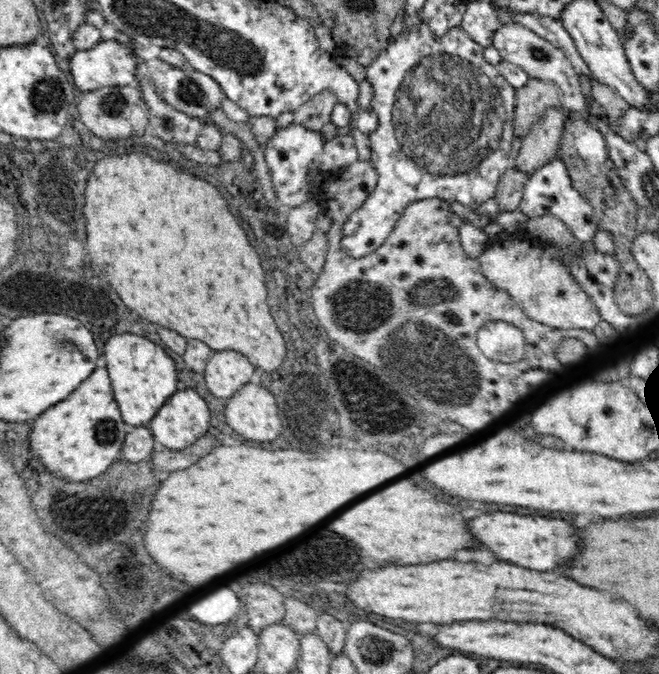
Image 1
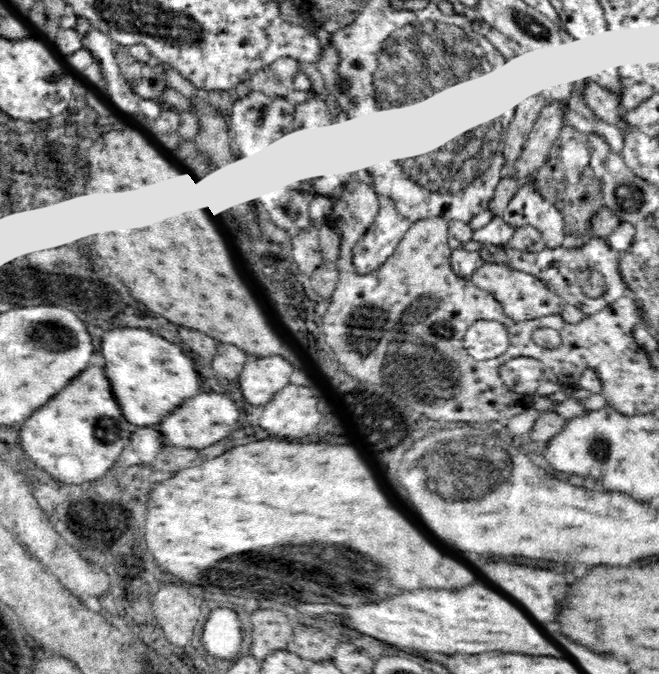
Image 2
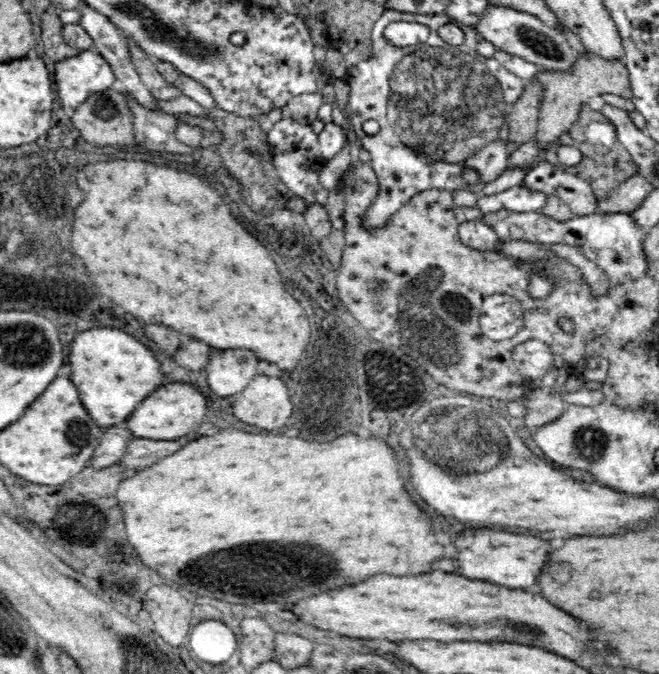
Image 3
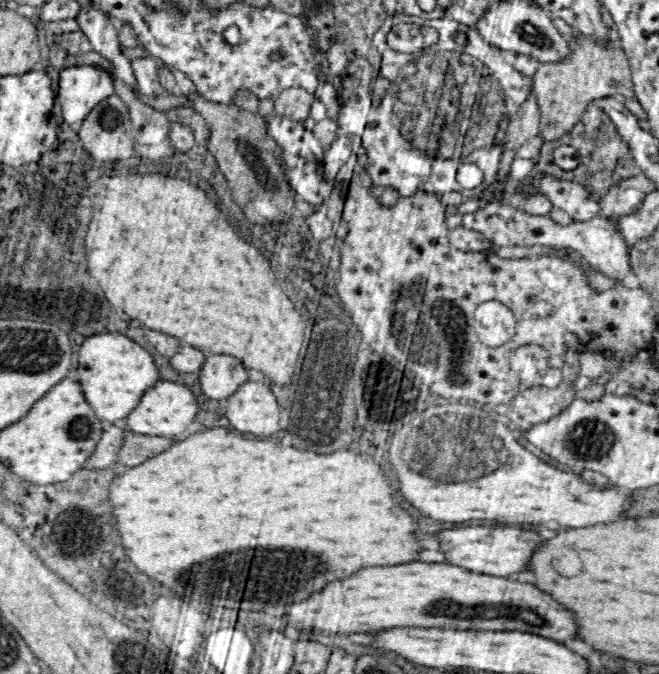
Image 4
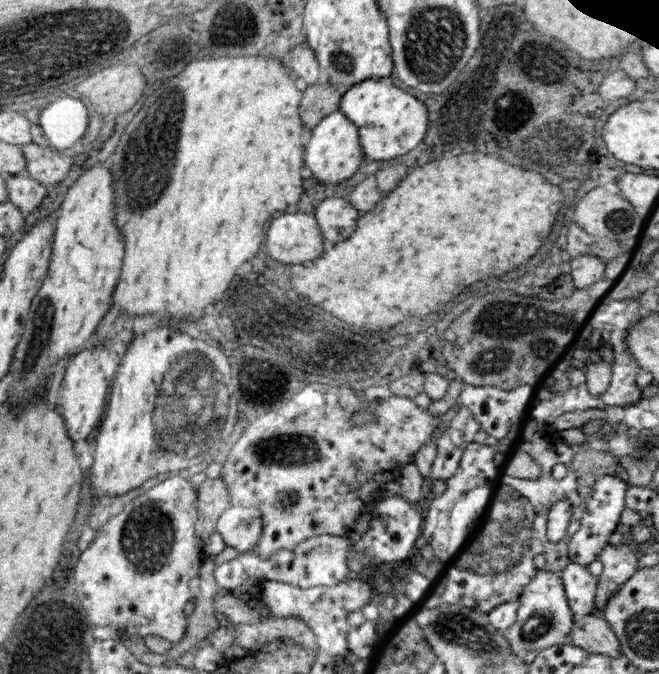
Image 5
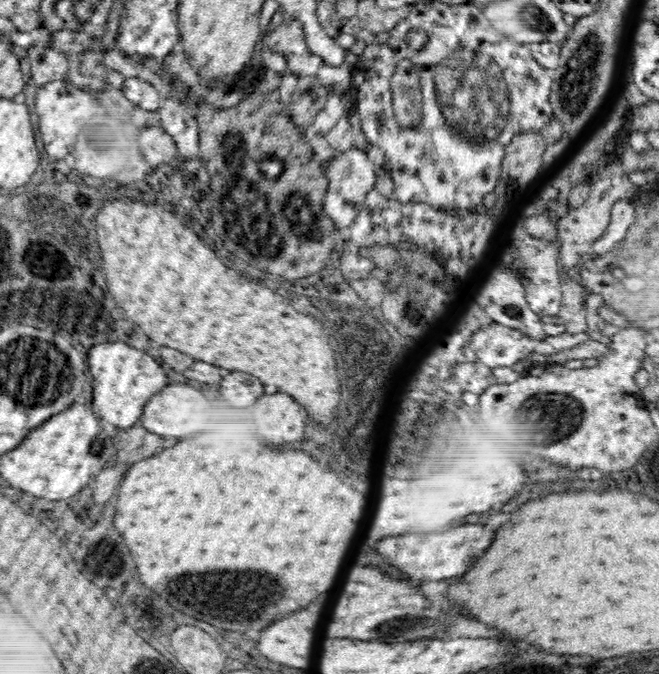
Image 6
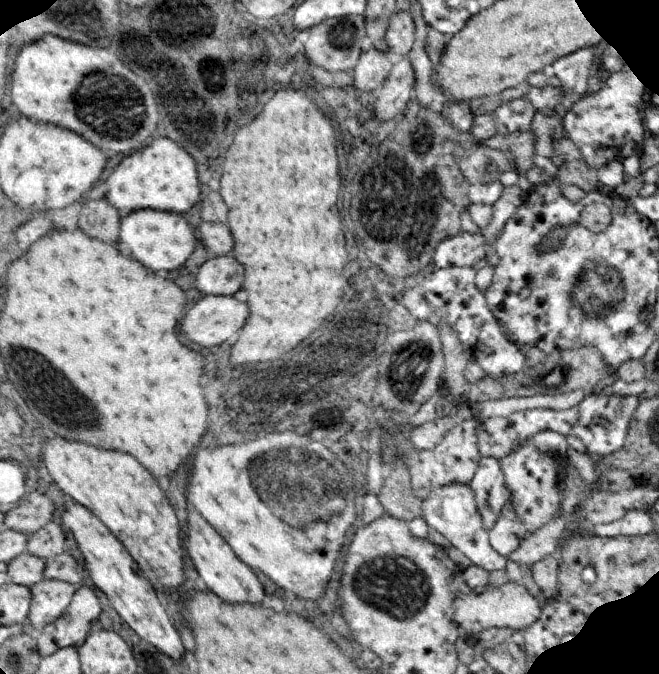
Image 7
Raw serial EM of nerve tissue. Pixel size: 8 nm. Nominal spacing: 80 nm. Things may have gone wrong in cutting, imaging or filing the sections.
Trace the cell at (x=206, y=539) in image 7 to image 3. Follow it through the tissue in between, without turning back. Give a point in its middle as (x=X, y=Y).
(x=514, y=561)

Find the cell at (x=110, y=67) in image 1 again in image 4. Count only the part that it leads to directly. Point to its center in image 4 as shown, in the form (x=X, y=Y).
(x=80, y=89)

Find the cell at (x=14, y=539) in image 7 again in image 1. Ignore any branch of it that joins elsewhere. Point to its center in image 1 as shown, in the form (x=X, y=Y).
(x=278, y=653)

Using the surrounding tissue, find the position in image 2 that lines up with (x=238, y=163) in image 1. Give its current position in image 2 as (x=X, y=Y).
(x=205, y=143)

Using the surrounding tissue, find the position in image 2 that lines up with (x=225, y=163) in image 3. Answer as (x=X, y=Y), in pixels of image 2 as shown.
(x=196, y=153)

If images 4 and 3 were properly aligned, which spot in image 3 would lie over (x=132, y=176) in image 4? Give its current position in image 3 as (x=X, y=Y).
(x=128, y=169)

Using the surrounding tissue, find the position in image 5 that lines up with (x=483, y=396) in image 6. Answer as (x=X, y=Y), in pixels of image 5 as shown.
(x=199, y=486)

